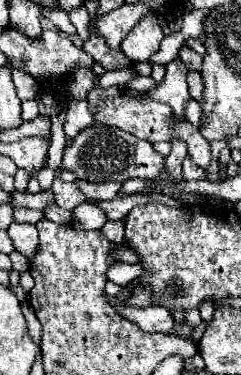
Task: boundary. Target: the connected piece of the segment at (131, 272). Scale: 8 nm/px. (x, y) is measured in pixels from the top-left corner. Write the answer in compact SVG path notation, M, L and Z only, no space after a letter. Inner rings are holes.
M119 262L119 264L115 264L113 268L109 268L107 276L109 276L111 282L115 282L115 284L119 284L119 286L125 286L125 284L129 284L133 278L141 276L143 272L145 272L145 268L143 268L141 264L123 264L123 262Z

